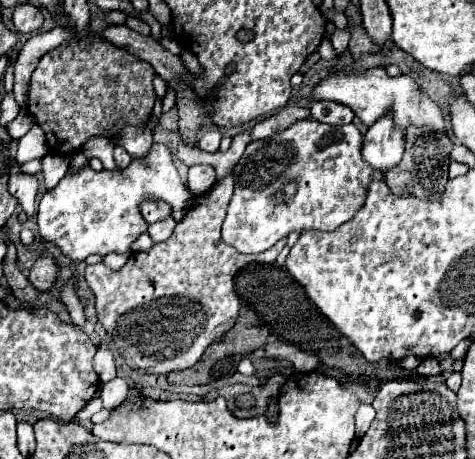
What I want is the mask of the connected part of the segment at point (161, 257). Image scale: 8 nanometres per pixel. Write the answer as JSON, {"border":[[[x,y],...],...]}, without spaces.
{"border":[[[228,175],[220,185],[216,185],[210,191],[206,203],[196,203],[186,213],[186,217],[176,223],[176,229],[168,241],[154,243],[150,251],[132,253],[120,271],[112,271],[104,263],[86,267],[84,277],[96,299],[98,321],[102,323],[102,327],[108,333],[108,339],[116,345],[118,353],[124,357],[130,369],[152,375],[166,375],[170,371],[182,371],[196,365],[206,347],[218,341],[236,323],[240,311],[240,299],[234,291],[236,273],[252,263],[276,261],[278,253],[284,249],[286,239],[280,239],[280,243],[276,243],[272,249],[260,255],[242,255],[234,247],[226,245],[220,237],[220,227],[230,197],[232,197],[232,175]]]}

